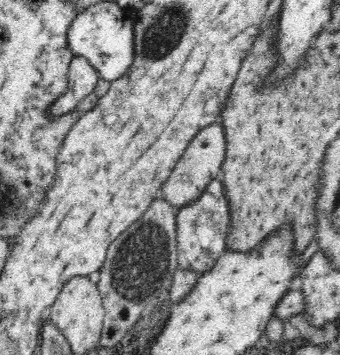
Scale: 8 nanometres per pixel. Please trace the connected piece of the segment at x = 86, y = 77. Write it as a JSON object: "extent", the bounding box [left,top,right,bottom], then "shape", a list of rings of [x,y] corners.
{"extent":[48,56,99,120],"shape":[[[73,56],[68,69],[68,88],[48,108],[51,118],[54,120],[58,116],[64,116],[67,112],[76,110],[83,98],[95,92],[98,76],[99,71],[90,64],[88,59]]]}

